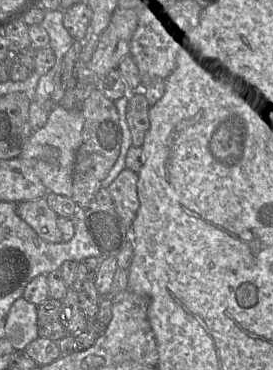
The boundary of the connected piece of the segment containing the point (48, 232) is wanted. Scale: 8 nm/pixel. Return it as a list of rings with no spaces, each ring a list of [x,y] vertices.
[[[45,198],[19,202],[16,204],[16,212],[44,241],[62,242],[62,233],[57,226],[58,215]]]

